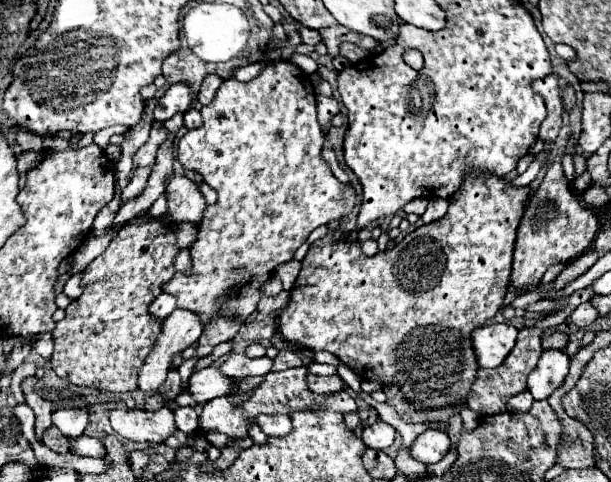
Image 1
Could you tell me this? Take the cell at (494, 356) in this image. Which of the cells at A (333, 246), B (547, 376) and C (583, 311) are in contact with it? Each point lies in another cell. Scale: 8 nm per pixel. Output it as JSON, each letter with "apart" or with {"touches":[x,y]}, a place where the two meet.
{"A":{"touches":[473,346]},"B":"apart","C":"apart"}

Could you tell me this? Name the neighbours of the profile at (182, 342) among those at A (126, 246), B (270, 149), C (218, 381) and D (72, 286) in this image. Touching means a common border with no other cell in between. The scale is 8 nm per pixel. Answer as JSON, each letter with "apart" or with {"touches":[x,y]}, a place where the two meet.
{"A":{"touches":[148,353]},"B":{"touches":[194,312]},"C":"apart","D":"apart"}

